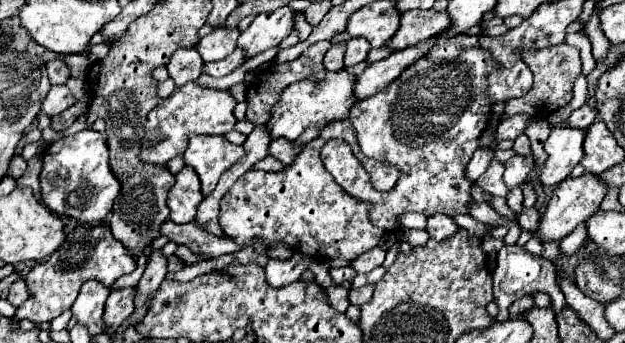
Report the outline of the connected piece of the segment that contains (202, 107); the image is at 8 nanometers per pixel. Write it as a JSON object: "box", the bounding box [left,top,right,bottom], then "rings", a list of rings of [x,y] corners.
{"box":[138,84,236,166],"rings":[[[186,84],[176,88],[166,100],[162,100],[160,106],[148,112],[148,120],[144,124],[146,134],[140,144],[138,160],[144,164],[158,164],[164,166],[170,158],[182,154],[188,146],[188,138],[192,134],[226,134],[234,128],[236,118],[232,114],[236,106],[236,100],[230,96],[230,92],[220,90],[208,90],[200,88],[198,84]]]}

